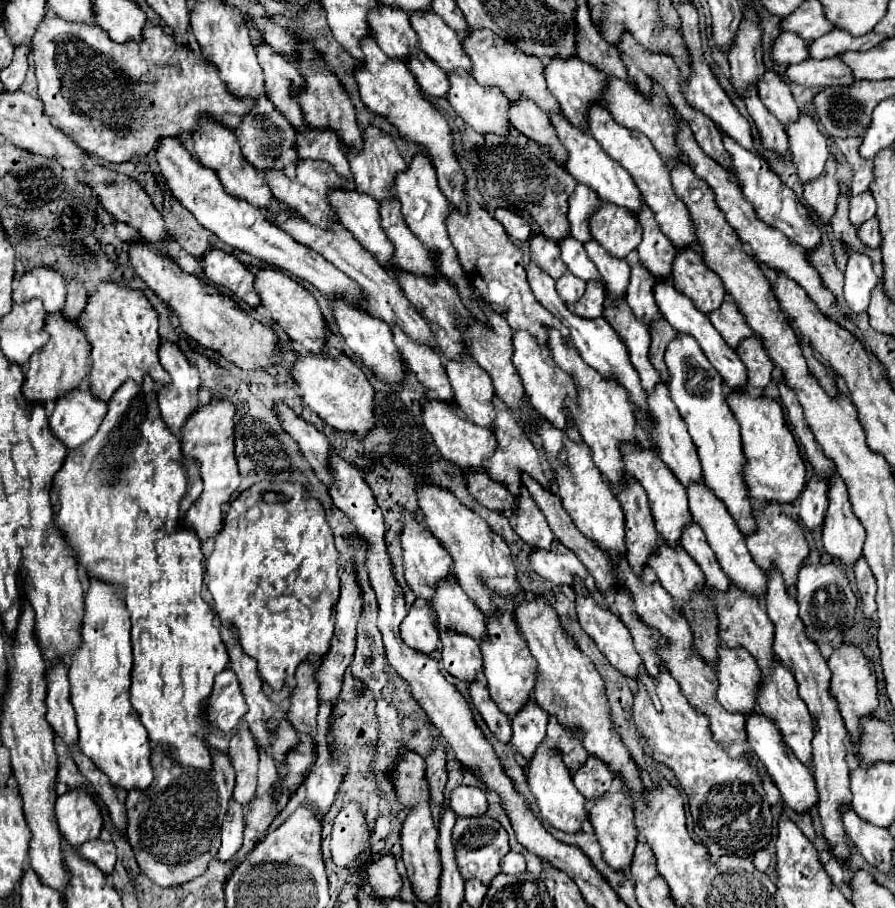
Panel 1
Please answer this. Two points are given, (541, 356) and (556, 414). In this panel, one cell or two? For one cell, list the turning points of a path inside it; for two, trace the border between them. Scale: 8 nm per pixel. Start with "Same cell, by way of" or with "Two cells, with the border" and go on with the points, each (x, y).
Same cell, by way of (548, 385)

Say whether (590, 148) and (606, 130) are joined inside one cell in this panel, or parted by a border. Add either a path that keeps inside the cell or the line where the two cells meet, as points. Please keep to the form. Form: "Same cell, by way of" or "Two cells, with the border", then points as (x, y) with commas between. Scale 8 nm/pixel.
Two cells, with the border (587, 130), (601, 144), (602, 149), (613, 160), (620, 162), (621, 166), (629, 172), (637, 188), (639, 188), (641, 196), (644, 198), (644, 205)

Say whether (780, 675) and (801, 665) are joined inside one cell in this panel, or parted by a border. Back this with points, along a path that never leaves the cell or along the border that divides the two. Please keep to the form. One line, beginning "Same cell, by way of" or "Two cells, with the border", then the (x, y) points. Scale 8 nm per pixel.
Two cells, with the border (775, 656), (781, 660), (782, 665), (788, 666), (789, 670), (793, 673), (798, 684), (799, 696), (801, 696), (811, 713), (814, 730), (812, 749)

